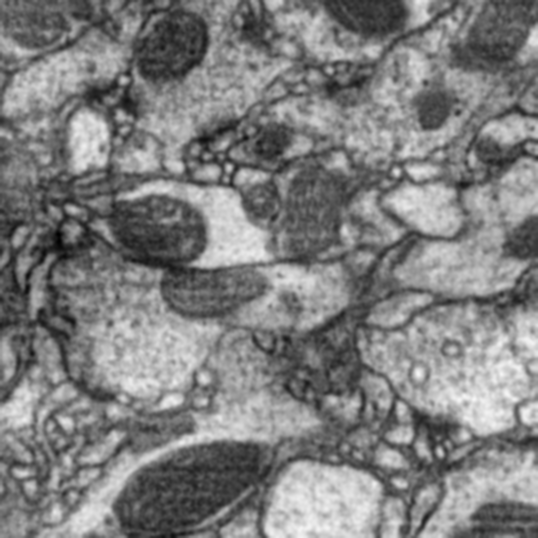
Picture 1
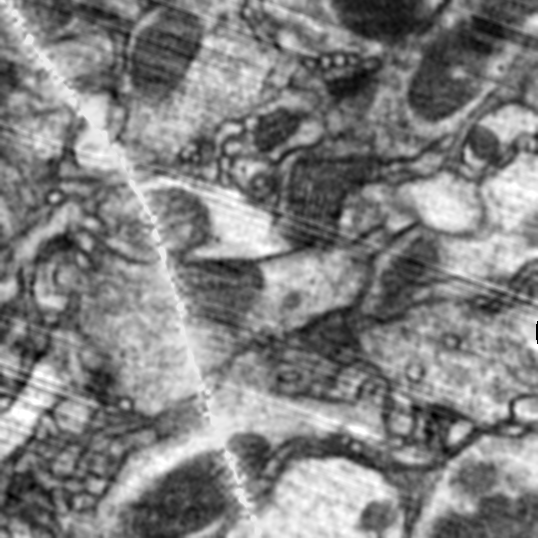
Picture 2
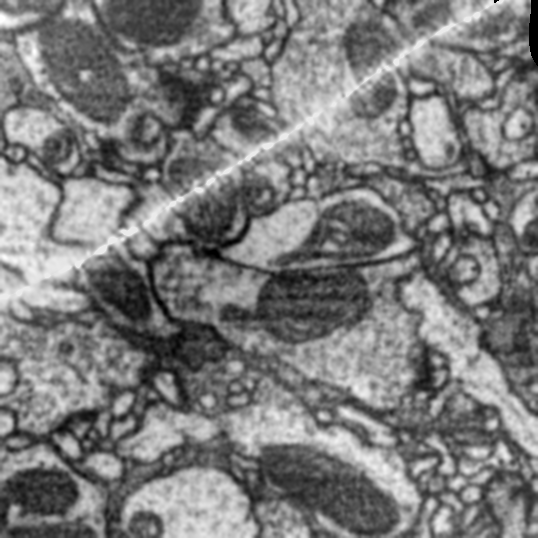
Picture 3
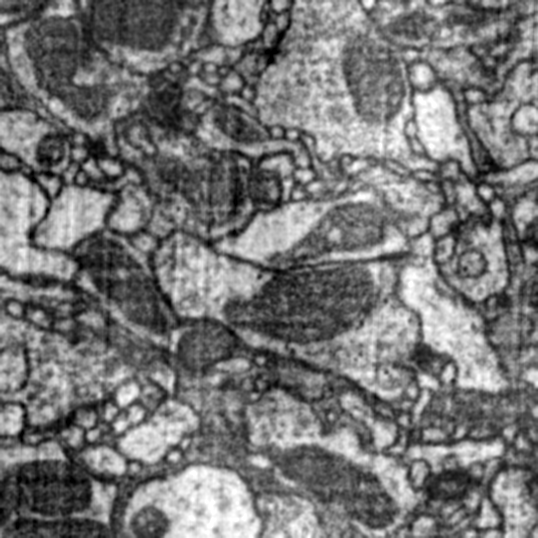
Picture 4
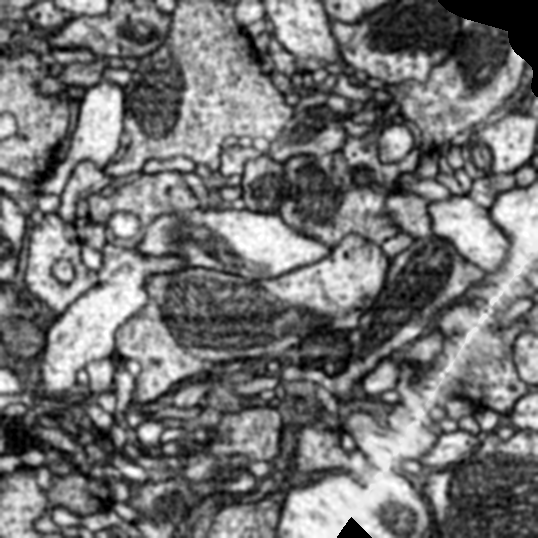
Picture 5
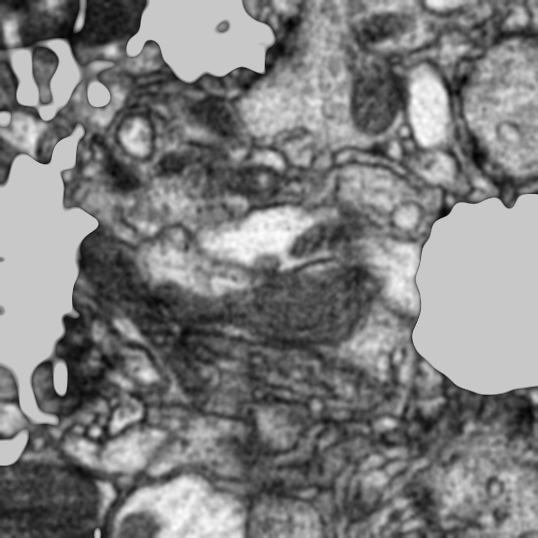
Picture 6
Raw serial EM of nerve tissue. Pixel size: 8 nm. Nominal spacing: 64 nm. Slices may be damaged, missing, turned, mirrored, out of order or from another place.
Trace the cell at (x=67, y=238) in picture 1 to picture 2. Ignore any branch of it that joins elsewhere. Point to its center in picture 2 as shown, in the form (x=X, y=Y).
(x=87, y=243)

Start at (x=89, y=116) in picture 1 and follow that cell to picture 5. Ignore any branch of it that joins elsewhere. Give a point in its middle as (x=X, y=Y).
(x=98, y=138)

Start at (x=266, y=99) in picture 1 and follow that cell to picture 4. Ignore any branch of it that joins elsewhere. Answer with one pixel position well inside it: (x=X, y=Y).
(x=245, y=67)

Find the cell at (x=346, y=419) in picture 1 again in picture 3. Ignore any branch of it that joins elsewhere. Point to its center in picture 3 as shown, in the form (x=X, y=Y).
(x=164, y=383)

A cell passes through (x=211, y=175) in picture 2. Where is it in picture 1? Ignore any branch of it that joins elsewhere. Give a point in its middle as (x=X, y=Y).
(x=208, y=173)

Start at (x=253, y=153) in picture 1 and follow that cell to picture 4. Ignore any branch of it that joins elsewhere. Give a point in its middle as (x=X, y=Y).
(x=228, y=129)

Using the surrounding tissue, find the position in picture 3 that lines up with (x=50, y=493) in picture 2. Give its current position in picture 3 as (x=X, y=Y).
(x=483, y=490)

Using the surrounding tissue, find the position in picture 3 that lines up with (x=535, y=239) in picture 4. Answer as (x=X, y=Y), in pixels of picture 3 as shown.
(x=527, y=243)

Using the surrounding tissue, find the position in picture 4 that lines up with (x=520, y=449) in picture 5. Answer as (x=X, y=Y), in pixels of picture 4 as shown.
(x=22, y=456)

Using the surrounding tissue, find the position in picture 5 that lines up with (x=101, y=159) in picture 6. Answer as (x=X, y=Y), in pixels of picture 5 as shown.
(x=431, y=166)

